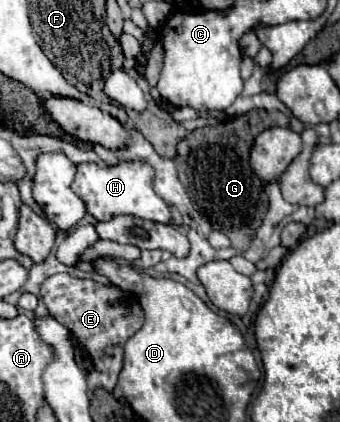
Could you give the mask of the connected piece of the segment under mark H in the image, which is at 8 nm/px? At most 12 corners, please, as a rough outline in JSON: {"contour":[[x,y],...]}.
{"contour":[[143,160],[77,166],[73,190],[99,222],[171,222]]}

